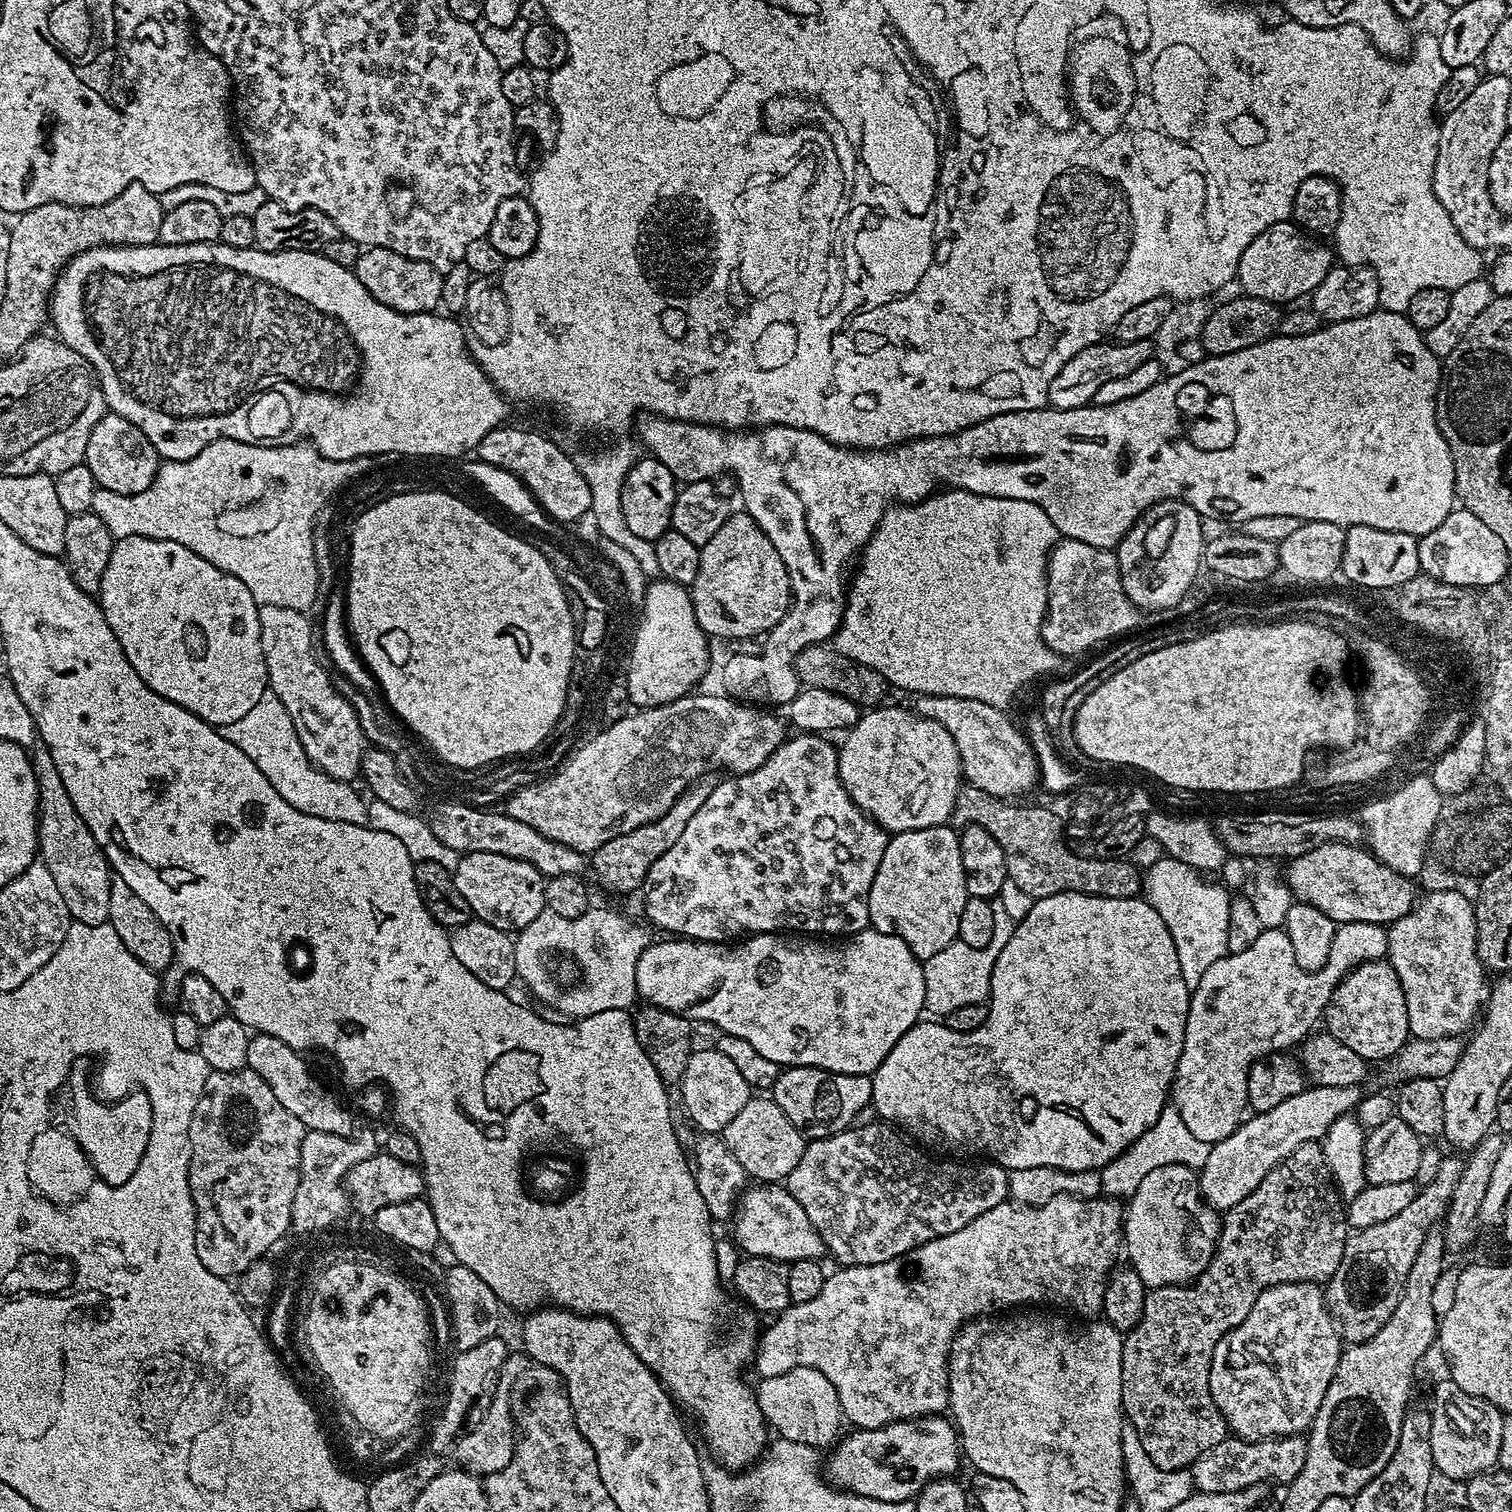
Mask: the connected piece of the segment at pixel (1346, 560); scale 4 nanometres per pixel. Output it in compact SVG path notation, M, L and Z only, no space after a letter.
M1351 525L1344 534L1344 549L1340 559L1340 572L1352 584L1375 590L1380 587L1399 587L1420 574L1418 560L1419 539L1390 528Z

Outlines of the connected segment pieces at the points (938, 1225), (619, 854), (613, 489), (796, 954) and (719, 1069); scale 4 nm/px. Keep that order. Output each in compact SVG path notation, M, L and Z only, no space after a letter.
M875 1123L846 1128L821 1140L809 1139L802 1158L798 1158L798 1166L790 1170L786 1181L788 1193L806 1210L806 1218L814 1222L814 1230L818 1230L827 1255L840 1260L836 1262L841 1265L890 1262L934 1238L962 1230L978 1214L986 1214L986 1210L994 1210L994 1206L1009 1199L1009 1171L1000 1164L972 1162L976 1164L960 1164L957 1168L939 1164L927 1156L927 1151L919 1152L914 1145L907 1144L912 1142L895 1127Z
M698 789L685 792L674 806L670 806L670 810L666 814L662 814L662 818L658 818L646 826L638 826L638 830L618 834L618 838L610 838L610 842L598 846L598 850L591 853L590 868L596 871L597 878L610 891L632 892L635 888L637 891L643 885L650 866L654 866L654 862L658 862L658 858L662 858L662 854L666 854L666 850L670 850L670 846L674 846L674 842L678 842L682 830L686 830L686 822L690 822L690 818L694 818L694 810L698 810L698 806L705 801L705 791Z
M616 444L613 448L608 448L605 452L596 452L593 456L579 457L580 473L582 478L586 478L586 486L590 486L590 502L592 511L590 520L596 523L596 528L601 533L603 539L615 542L618 546L623 546L640 563L640 567L645 577L649 580L660 576L658 570L658 556L654 551L654 542L639 538L638 534L633 534L630 526L626 526L626 518L622 518L622 486L626 474L631 470L634 463L632 448L628 444Z
M869 926L863 932L853 932L851 936L843 941L844 944L839 948L839 943L825 942L820 938L801 938L796 934L777 934L775 932L761 932L759 934L749 935L747 938L741 939L739 942L709 942L706 940L690 940L687 938L660 938L657 942L649 944L648 948L642 950L641 956L638 958L637 964L637 989L644 990L648 988L648 992L652 995L651 1003L657 1008L668 1008L671 1012L683 1013L684 1007L689 1004L690 1007L696 1008L700 1004L700 1000L709 1000L712 1003L712 1024L716 1028L721 1028L719 1031L726 1036L737 1036L738 1038L746 1038L746 1042L750 1042L750 1046L754 1046L754 1050L758 1050L758 1054L762 1054L765 1058L770 1058L770 1062L787 1066L789 1068L821 1068L827 1072L837 1072L838 1074L858 1074L859 1076L866 1076L875 1072L876 1067L886 1058L886 1054L890 1054L890 1050L894 1050L894 1046L898 1042L898 1038L902 1038L902 1034L906 1034L906 1030L910 1030L921 1019L920 1012L925 1011L924 999L926 998L926 982L924 981L924 966L921 961L917 960L916 956L910 950L910 946L906 946L906 942L902 942L902 938L897 936L887 936L881 932L876 931L875 928Z
M715 1047L693 1051L690 1062L686 1062L686 1074L678 1085L680 1096L684 1099L684 1108L688 1111L687 1119L701 1133L720 1134L730 1121L737 1116L738 1110L746 1106L748 1100L753 1099L754 1090L742 1078L742 1074L734 1067L734 1062L726 1058Z

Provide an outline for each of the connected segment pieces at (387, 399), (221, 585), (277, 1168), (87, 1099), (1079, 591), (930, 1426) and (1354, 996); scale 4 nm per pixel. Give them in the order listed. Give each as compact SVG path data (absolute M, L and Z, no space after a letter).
M157 242L147 244L146 246L89 248L87 252L80 252L65 264L60 272L60 277L56 279L55 288L50 293L50 300L52 303L50 308L50 324L51 327L56 327L54 329L55 335L63 344L70 346L70 350L78 350L78 354L82 354L82 358L86 358L90 362L90 366L96 372L96 377L100 380L107 411L118 413L122 418L126 418L126 422L134 422L134 426L138 426L138 430L142 430L142 434L146 434L146 438L150 438L154 450L164 460L189 460L190 458L194 458L194 454L198 454L203 448L210 446L219 439L241 440L247 444L259 444L261 442L280 442L285 438L291 438L296 442L310 438L311 443L315 444L316 449L327 460L362 460L373 458L372 456L388 456L391 452L396 456L400 456L399 458L460 456L463 452L471 453L478 446L478 442L482 442L482 438L486 438L486 434L490 434L490 430L501 427L507 421L504 419L508 416L509 401L492 385L490 378L480 369L480 365L476 363L476 358L470 351L469 337L466 335L465 329L460 329L460 324L456 321L459 319L453 318L448 314L437 314L436 312L402 314L398 310L390 310L390 306L378 302L374 298L374 294L370 294L370 290L366 290L366 286L362 286L362 282L358 282L353 269L343 268L335 262L330 262L320 252L264 252L258 247L247 248L246 250L234 250L234 246L226 246L219 242L215 244L187 244L186 246L170 246L169 244Z
M145 536L119 537L113 543L110 562L106 562L106 574L102 574L98 603L104 612L106 622L110 622L110 630L114 630L114 638L118 638L130 666L134 666L134 670L138 670L138 678L142 678L142 682L146 686L150 686L150 690L154 690L154 694L162 694L162 698L190 710L190 714L202 718L207 724L223 726L238 718L243 718L258 702L258 698L262 698L262 694L269 691L268 671L262 654L262 638L258 622L260 610L256 600L250 594L250 590L246 590L246 586L242 586L242 582L238 582L238 578L234 578L234 574L226 574L222 570L218 570L218 566L206 562L206 558L194 554L194 550L186 550L186 546L173 540L159 540Z
M245 1066L238 1072L213 1072L209 1071L206 1078L206 1090L202 1098L198 1098L198 1106L194 1106L194 1118L190 1118L190 1184L194 1184L198 1194L198 1207L196 1208L196 1249L198 1258L202 1258L202 1266L210 1270L210 1274L218 1274L222 1278L238 1278L252 1264L265 1259L268 1251L283 1238L292 1228L292 1207L294 1206L294 1193L298 1191L300 1181L300 1155L302 1154L302 1138L306 1129L278 1098L274 1098L274 1090L258 1078L252 1069Z
M80 1055L71 1063L71 1070L66 1081L66 1088L70 1090L72 1108L73 1126L70 1127L70 1133L87 1158L96 1162L98 1170L104 1174L104 1179L120 1184L130 1176L130 1172L134 1170L140 1158L153 1107L150 1106L147 1092L143 1090L135 1090L136 1092L112 1104L96 1098L90 1090L88 1080L88 1072L92 1064L94 1064L93 1057L86 1055Z
M1057 539L1048 556L1048 613L1040 628L1050 650L1061 657L1076 656L1103 640L1112 642L1131 633L1131 628L1139 626L1140 616L1141 609L1130 602L1120 581L1115 551L1077 540Z
M940 1414L917 1416L915 1420L896 1420L881 1428L852 1430L831 1449L832 1457L826 1460L827 1479L841 1490L873 1496L882 1502L909 1499L931 1480L956 1474L962 1465L960 1437L953 1421L944 1418Z
M1387 959L1371 960L1347 972L1334 990L1326 1009L1326 1031L1338 1042L1350 1046L1364 1060L1387 1061L1407 1044L1410 1033L1407 1022L1406 998L1398 974Z

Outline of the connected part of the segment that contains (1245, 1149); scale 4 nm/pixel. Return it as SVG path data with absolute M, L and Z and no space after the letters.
M1305 1086L1298 1094L1278 1102L1274 1110L1249 1115L1226 1138L1209 1147L1204 1167L1199 1169L1200 1195L1217 1210L1231 1210L1254 1190L1258 1182L1274 1170L1298 1146L1323 1141L1324 1135L1340 1116L1349 1115L1362 1099L1357 1086Z

